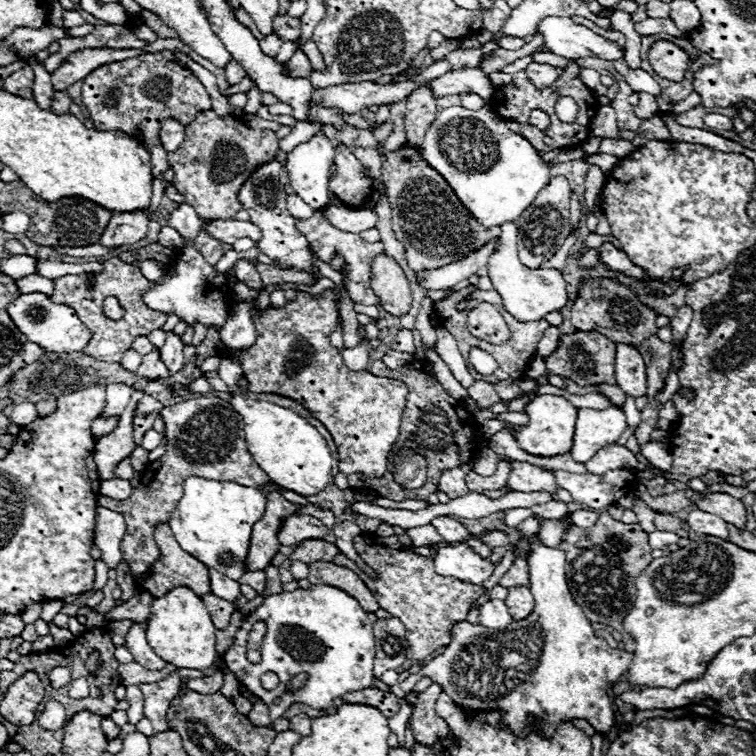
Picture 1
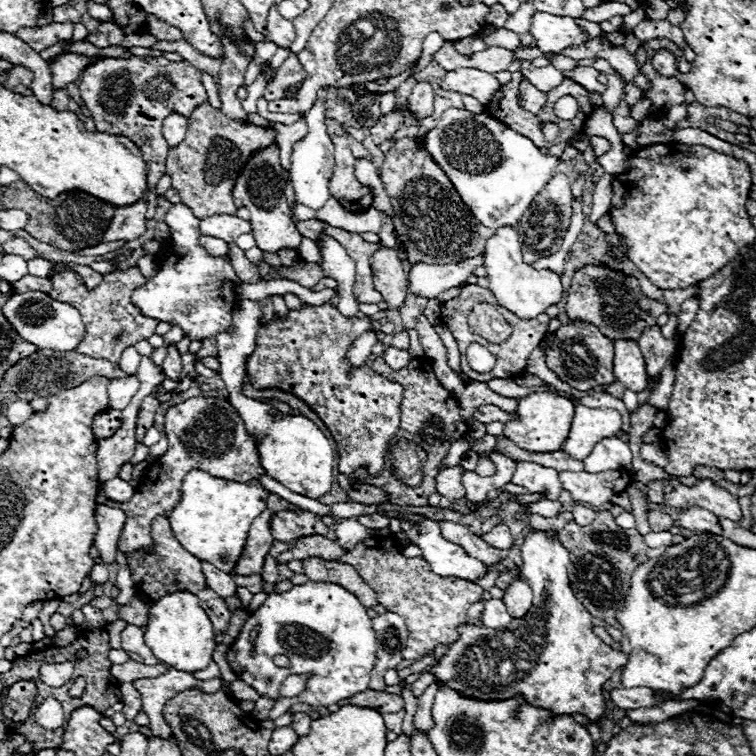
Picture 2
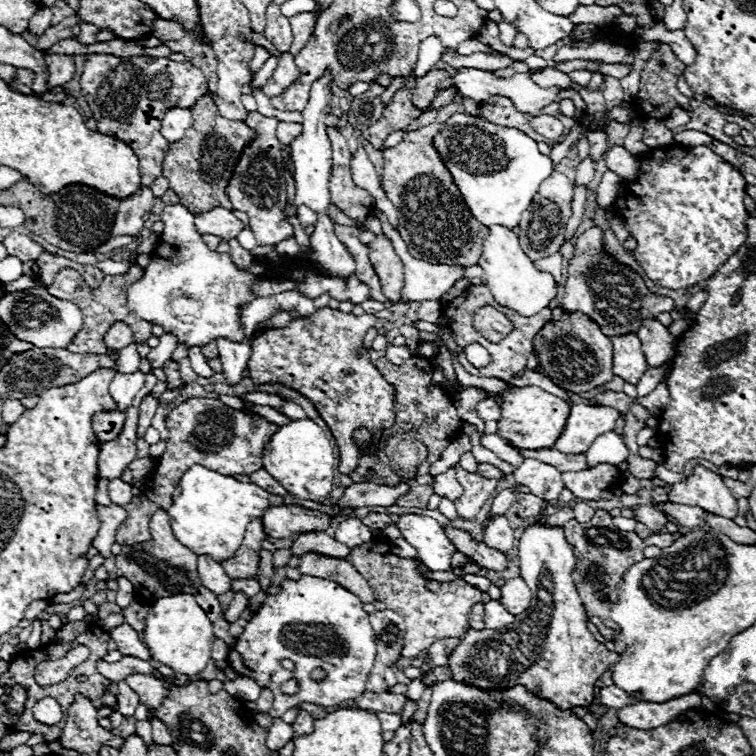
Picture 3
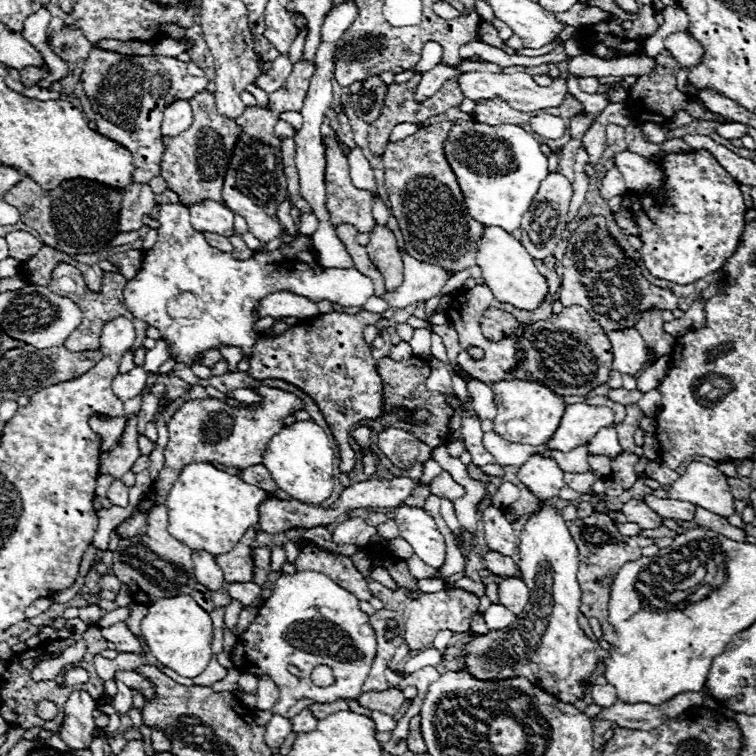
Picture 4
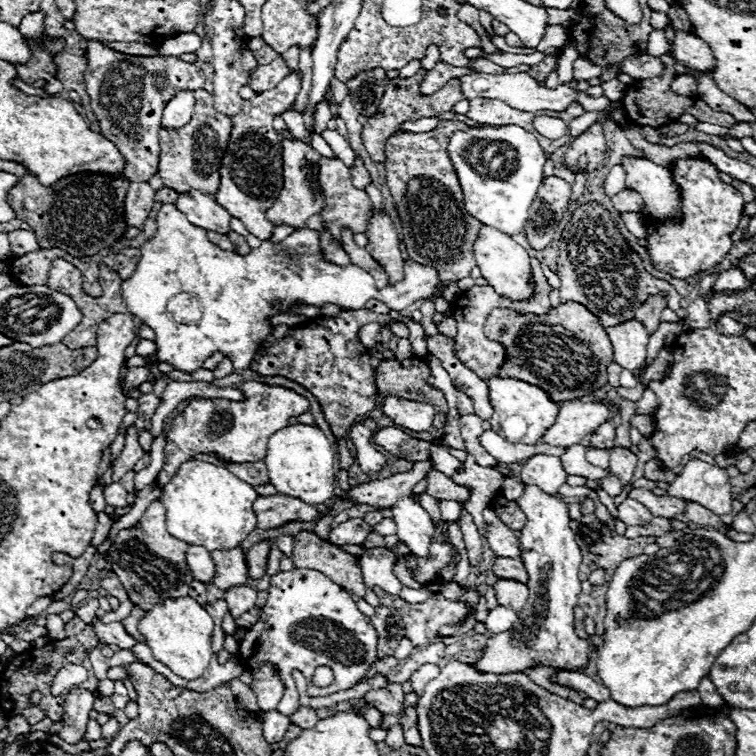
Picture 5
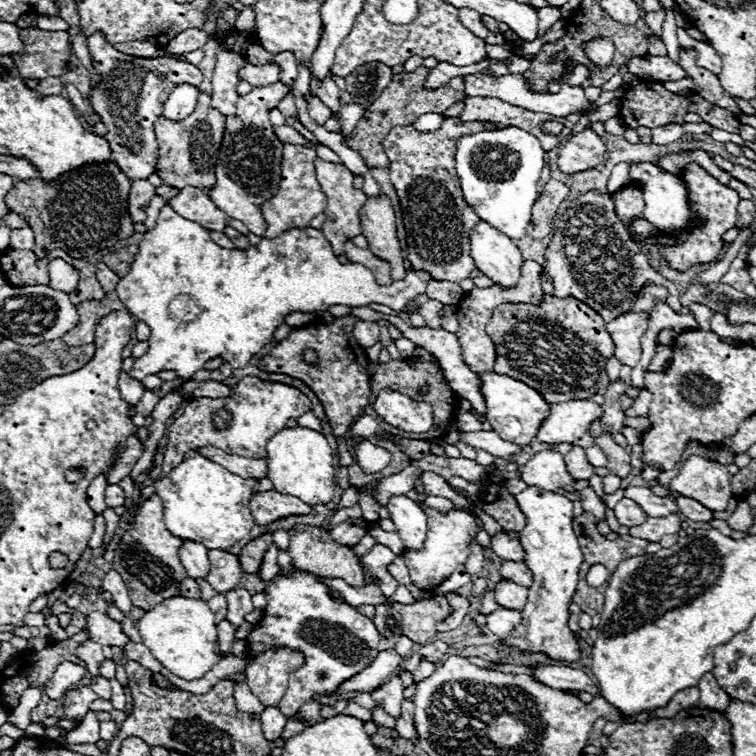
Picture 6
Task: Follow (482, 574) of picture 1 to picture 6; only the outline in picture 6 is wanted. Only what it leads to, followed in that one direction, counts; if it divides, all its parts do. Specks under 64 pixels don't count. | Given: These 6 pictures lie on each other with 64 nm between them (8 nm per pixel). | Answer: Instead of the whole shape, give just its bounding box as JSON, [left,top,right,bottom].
[386,496,428,550]

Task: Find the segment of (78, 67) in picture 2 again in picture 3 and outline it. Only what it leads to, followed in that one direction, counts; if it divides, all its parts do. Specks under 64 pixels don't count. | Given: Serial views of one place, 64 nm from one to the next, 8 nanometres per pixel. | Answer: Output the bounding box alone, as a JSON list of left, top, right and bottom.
[44,54,74,88]

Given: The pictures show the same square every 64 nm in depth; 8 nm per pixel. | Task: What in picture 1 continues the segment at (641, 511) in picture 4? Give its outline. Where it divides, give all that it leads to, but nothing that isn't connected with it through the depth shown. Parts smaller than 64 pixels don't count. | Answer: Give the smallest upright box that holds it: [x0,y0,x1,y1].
[654,514,684,532]

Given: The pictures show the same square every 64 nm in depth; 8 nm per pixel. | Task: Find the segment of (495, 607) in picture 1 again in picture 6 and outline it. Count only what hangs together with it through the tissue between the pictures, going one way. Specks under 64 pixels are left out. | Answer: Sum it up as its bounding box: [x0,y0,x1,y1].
[486,606,522,638]

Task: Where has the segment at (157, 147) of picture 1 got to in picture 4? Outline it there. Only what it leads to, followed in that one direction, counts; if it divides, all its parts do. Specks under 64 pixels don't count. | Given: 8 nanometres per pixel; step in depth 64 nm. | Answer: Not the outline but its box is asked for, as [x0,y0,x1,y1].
[82,48,206,184]

